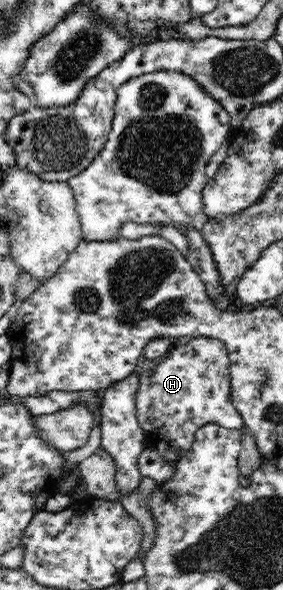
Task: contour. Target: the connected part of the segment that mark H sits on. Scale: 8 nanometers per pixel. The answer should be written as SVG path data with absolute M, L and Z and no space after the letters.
M210 337L175 343L168 357L139 375L135 417L145 434L146 448L159 451L163 461L178 462L192 449L196 431L215 423L241 429L242 414L231 398L230 360L225 344Z

